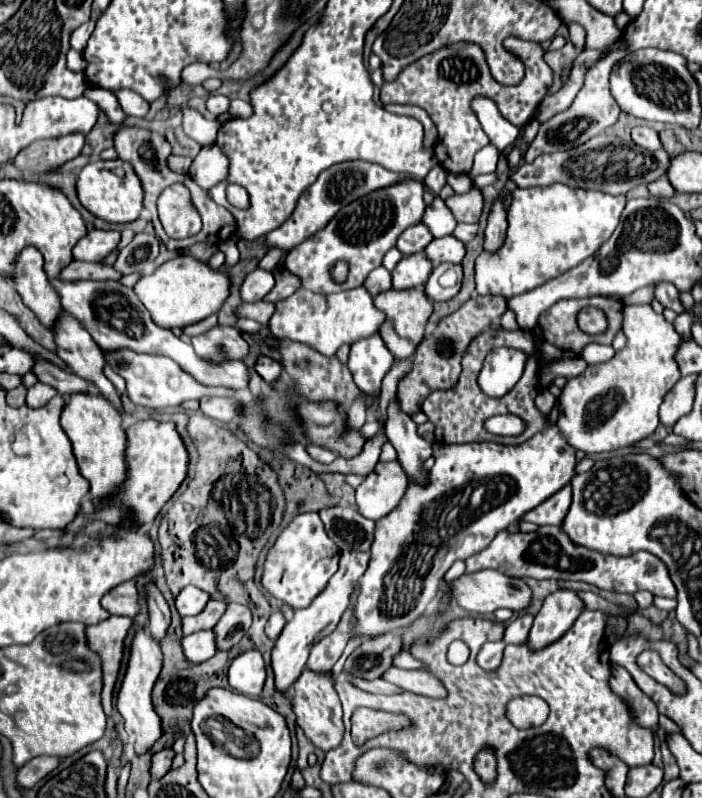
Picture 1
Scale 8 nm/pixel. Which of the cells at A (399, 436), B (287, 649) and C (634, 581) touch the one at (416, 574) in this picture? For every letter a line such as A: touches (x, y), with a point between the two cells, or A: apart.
A: touches (419, 482)
B: touches (366, 569)
C: touches (486, 546)

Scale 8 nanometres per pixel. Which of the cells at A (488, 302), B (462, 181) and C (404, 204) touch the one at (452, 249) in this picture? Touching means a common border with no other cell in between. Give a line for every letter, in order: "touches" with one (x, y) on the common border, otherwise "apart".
A: apart
B: apart
C: apart

